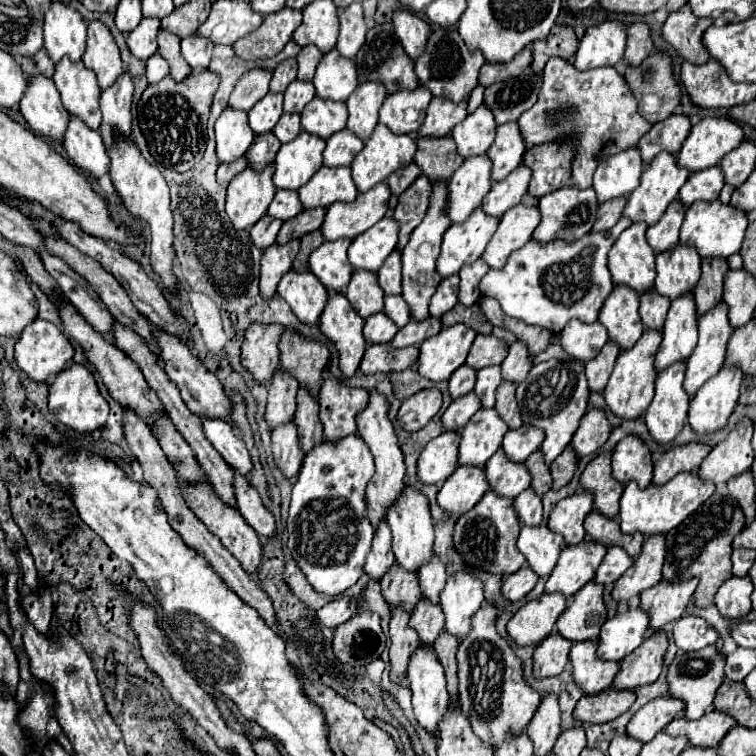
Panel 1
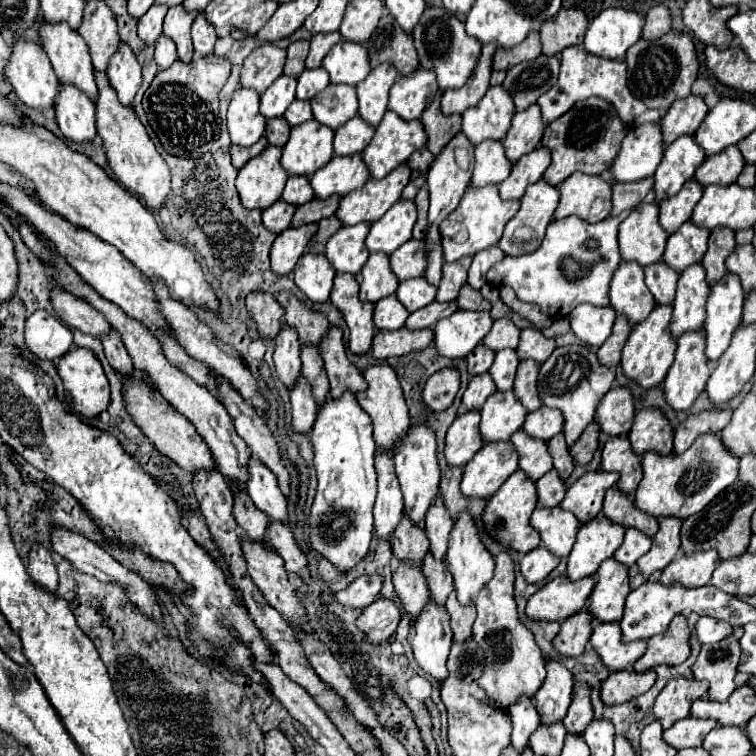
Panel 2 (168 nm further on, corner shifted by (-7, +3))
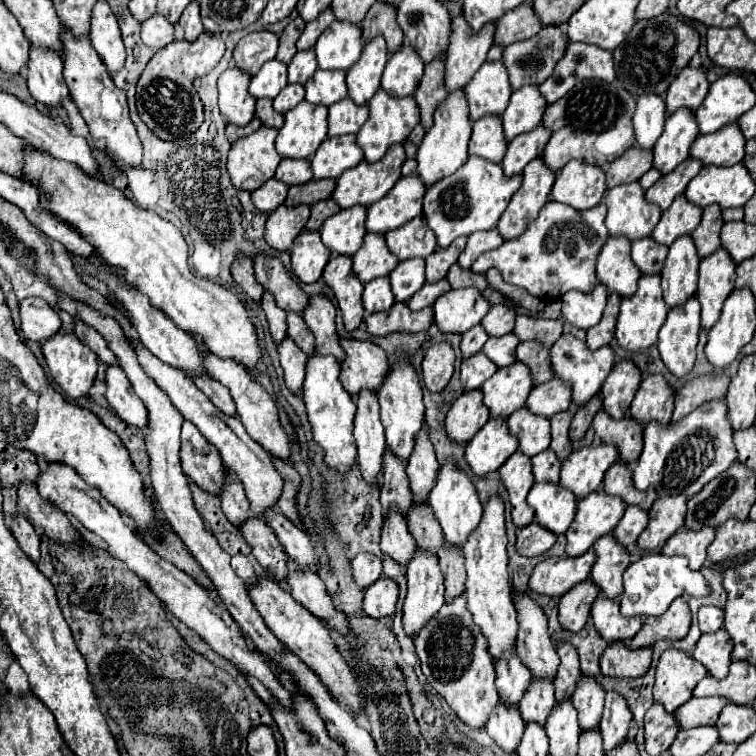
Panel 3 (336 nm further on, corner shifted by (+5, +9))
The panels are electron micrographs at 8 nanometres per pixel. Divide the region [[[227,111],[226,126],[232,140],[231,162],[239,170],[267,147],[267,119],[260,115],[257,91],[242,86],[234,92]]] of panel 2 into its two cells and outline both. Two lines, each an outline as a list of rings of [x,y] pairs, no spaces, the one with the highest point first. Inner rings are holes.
[[[239,86],[227,111],[226,126],[232,145],[251,147],[265,136],[267,119],[260,115],[257,91]]]
[[[263,136],[258,142],[251,145],[251,147],[237,147],[232,145],[230,147],[230,155],[232,156],[232,166],[239,170],[246,165],[250,159],[254,159],[257,155],[262,153],[262,150],[267,147],[267,139]]]

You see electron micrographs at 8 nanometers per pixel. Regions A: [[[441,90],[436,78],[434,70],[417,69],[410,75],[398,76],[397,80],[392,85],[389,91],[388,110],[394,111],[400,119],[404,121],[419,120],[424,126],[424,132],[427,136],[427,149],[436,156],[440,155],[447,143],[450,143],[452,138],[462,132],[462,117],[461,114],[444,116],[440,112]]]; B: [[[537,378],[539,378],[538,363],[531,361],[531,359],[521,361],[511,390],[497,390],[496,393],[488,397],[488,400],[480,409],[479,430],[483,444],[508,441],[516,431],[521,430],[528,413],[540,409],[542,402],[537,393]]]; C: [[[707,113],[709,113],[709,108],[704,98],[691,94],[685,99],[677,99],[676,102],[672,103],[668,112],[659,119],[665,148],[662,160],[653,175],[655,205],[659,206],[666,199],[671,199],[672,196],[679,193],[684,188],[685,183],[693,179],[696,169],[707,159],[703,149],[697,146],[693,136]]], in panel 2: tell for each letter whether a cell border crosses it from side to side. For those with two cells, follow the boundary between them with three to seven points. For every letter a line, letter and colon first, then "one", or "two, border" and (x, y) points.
A: two, border (439, 90), (419, 116), (419, 119)
B: two, border (511, 390), (519, 401), (528, 412)
C: two, border (692, 136), (682, 134), (665, 146)

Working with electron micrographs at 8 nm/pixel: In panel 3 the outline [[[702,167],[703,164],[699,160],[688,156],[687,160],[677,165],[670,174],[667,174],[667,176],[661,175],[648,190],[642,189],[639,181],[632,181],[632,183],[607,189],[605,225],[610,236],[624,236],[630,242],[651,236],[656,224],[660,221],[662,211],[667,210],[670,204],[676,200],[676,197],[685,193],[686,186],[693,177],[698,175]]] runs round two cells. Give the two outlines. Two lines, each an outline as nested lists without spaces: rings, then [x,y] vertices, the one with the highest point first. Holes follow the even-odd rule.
[[[688,156],[687,160],[677,165],[670,174],[661,175],[648,190],[645,190],[647,200],[659,205],[661,211],[667,210],[676,197],[685,193],[686,186],[698,175],[702,167],[703,164],[699,160]]]
[[[639,181],[607,189],[605,201],[610,236],[624,236],[630,242],[651,236],[662,216],[660,206],[649,203]]]

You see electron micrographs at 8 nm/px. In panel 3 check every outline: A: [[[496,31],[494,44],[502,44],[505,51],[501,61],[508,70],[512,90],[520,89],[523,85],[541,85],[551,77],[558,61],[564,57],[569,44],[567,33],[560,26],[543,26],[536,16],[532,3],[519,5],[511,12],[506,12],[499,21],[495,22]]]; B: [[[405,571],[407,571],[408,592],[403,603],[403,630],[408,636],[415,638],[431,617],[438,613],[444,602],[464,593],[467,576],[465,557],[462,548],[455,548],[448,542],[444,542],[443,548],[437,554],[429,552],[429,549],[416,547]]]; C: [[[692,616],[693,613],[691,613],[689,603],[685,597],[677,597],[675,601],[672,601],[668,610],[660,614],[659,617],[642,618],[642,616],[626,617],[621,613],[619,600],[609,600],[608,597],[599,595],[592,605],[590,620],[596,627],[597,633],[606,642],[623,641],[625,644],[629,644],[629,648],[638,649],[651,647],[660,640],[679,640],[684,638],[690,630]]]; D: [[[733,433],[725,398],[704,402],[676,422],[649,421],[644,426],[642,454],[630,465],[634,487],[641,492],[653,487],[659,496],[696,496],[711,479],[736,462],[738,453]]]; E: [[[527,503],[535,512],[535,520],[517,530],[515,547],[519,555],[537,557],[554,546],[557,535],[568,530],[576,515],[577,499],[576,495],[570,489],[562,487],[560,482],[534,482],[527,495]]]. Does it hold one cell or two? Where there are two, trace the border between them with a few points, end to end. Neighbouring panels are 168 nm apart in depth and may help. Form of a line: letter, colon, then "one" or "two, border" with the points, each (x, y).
A: two, border (542, 25), (532, 36), (524, 40), (516, 40), (505, 46)
B: two, border (437, 554), (440, 572), (443, 575), (443, 596), (445, 601)
C: two, border (643, 618), (641, 626), (629, 640), (629, 643)
D: one
E: two, border (535, 520), (546, 528), (556, 536)

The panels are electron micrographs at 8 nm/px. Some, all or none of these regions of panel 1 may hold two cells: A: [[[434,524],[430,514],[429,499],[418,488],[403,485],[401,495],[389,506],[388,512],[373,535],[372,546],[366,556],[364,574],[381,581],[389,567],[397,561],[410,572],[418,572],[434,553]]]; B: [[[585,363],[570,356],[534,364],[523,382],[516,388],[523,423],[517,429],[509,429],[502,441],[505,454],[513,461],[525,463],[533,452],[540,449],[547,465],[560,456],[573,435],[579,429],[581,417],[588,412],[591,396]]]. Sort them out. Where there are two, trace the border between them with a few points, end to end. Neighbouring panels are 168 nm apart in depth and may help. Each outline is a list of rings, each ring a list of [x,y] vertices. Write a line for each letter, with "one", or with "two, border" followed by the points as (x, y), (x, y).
A: two, border (384, 519), (391, 532), (391, 549), (396, 560)
B: two, border (524, 423), (539, 427), (544, 432), (540, 448)

